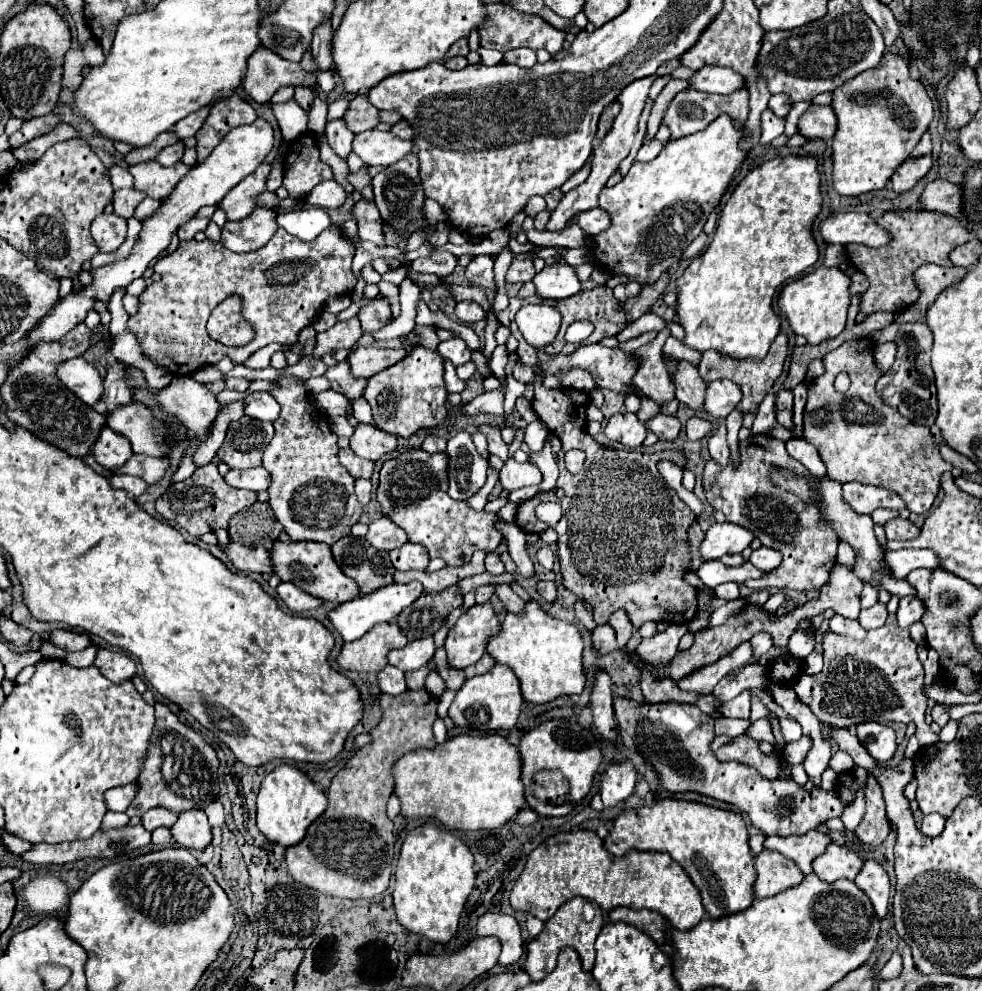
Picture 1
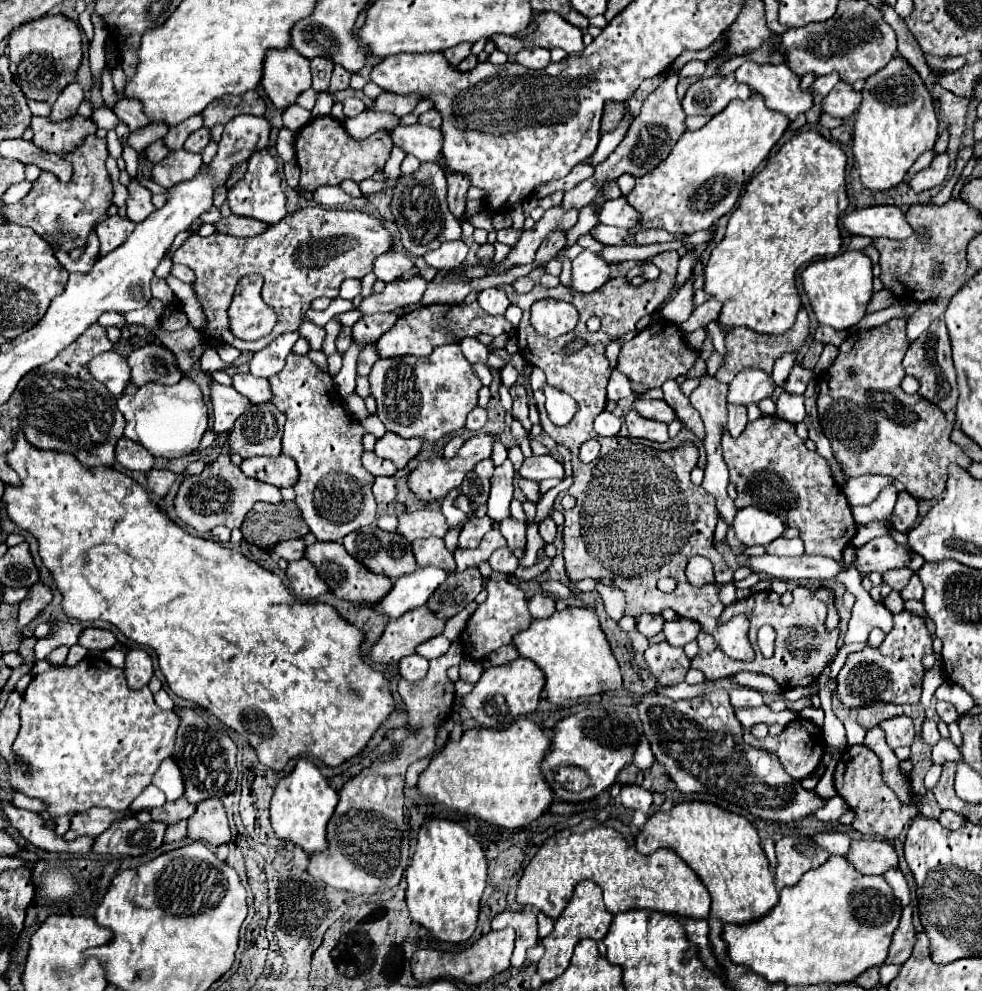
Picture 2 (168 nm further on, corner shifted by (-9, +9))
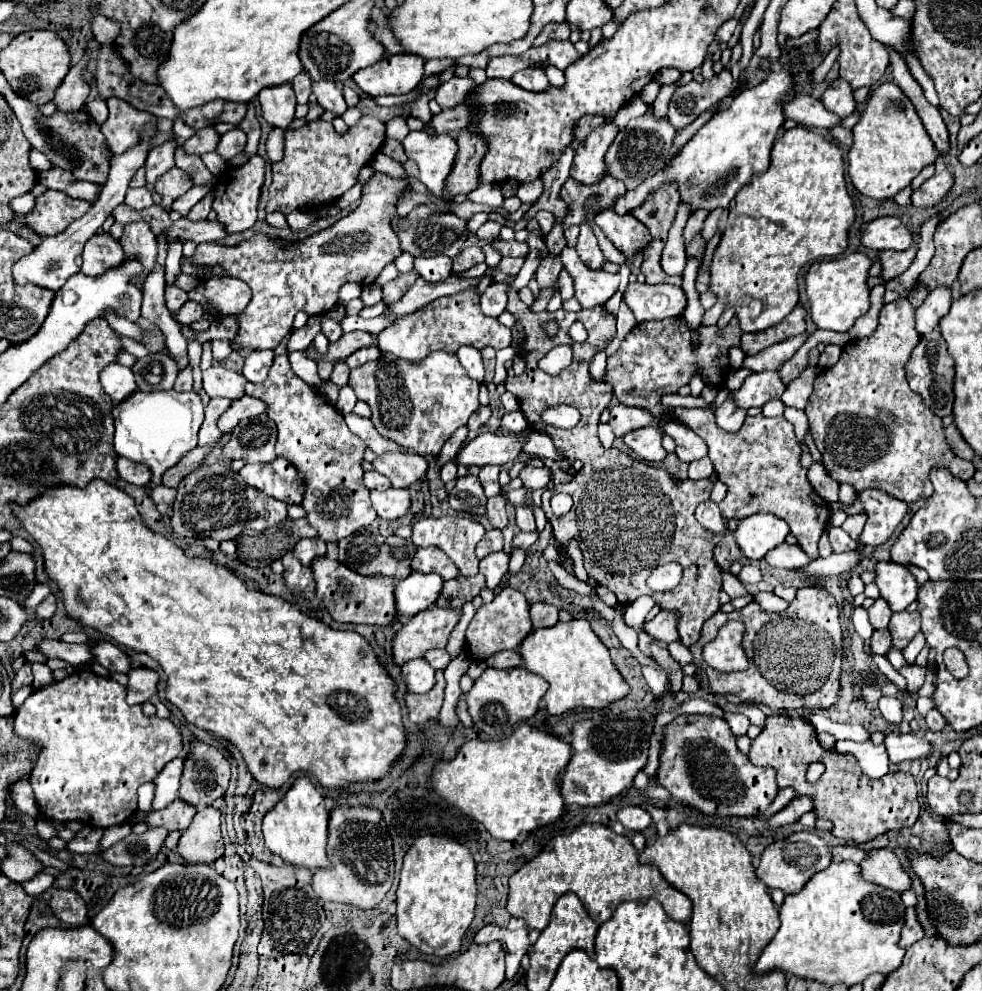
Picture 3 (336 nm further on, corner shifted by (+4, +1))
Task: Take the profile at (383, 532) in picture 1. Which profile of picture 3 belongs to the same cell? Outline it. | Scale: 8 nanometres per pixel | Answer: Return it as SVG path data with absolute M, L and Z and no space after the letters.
M445 516L417 521L411 541L417 547L439 547L455 561L457 569L477 569L479 559L475 557L475 545L483 533L483 525L469 516Z

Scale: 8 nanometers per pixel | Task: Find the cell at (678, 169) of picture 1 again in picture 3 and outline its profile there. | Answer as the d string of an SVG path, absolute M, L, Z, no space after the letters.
M789 67L773 69L767 79L755 87L743 89L733 105L727 111L713 115L679 151L671 157L671 161L649 177L641 187L627 191L625 207L631 213L633 209L641 207L643 201L663 185L675 185L681 197L681 203L689 207L689 211L707 209L715 211L717 207L727 209L729 203L735 199L737 191L751 183L755 175L761 175L769 167L769 153L773 147L773 139L777 129L783 123L781 107L777 99L789 95L793 89Z

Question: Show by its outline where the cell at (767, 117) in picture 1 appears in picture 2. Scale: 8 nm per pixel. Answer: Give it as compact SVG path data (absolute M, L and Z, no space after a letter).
M744 63L736 69L736 79L740 83L746 83L752 91L764 95L766 105L778 113L784 113L788 119L796 119L800 113L806 113L814 105L814 95L810 89L800 89L800 77L794 75L784 63L778 67L772 65L758 65L758 63Z

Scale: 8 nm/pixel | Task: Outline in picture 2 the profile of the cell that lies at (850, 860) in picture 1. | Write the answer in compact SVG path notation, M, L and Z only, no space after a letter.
M876 837L852 841L848 859L864 875L884 875L888 869L898 867L898 853L894 845Z

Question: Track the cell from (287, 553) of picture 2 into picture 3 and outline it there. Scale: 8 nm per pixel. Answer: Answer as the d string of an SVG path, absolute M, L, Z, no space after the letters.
M301 539L301 541L293 547L293 555L295 555L303 565L309 565L313 557L325 555L325 543L317 541L317 539Z

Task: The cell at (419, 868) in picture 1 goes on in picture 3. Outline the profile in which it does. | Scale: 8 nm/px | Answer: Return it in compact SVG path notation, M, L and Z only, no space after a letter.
M417 837L403 859L397 887L397 929L423 953L447 957L461 949L461 939L473 921L475 909L475 863L471 851L447 837Z

